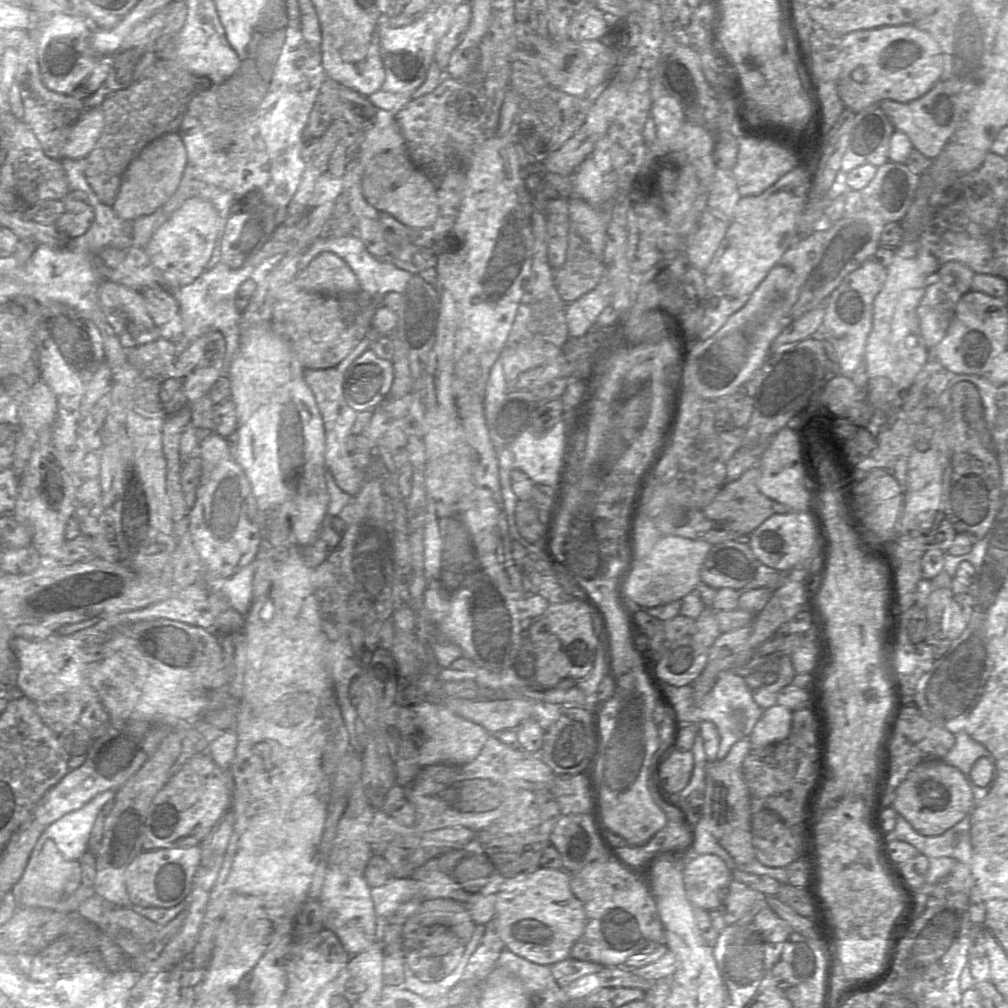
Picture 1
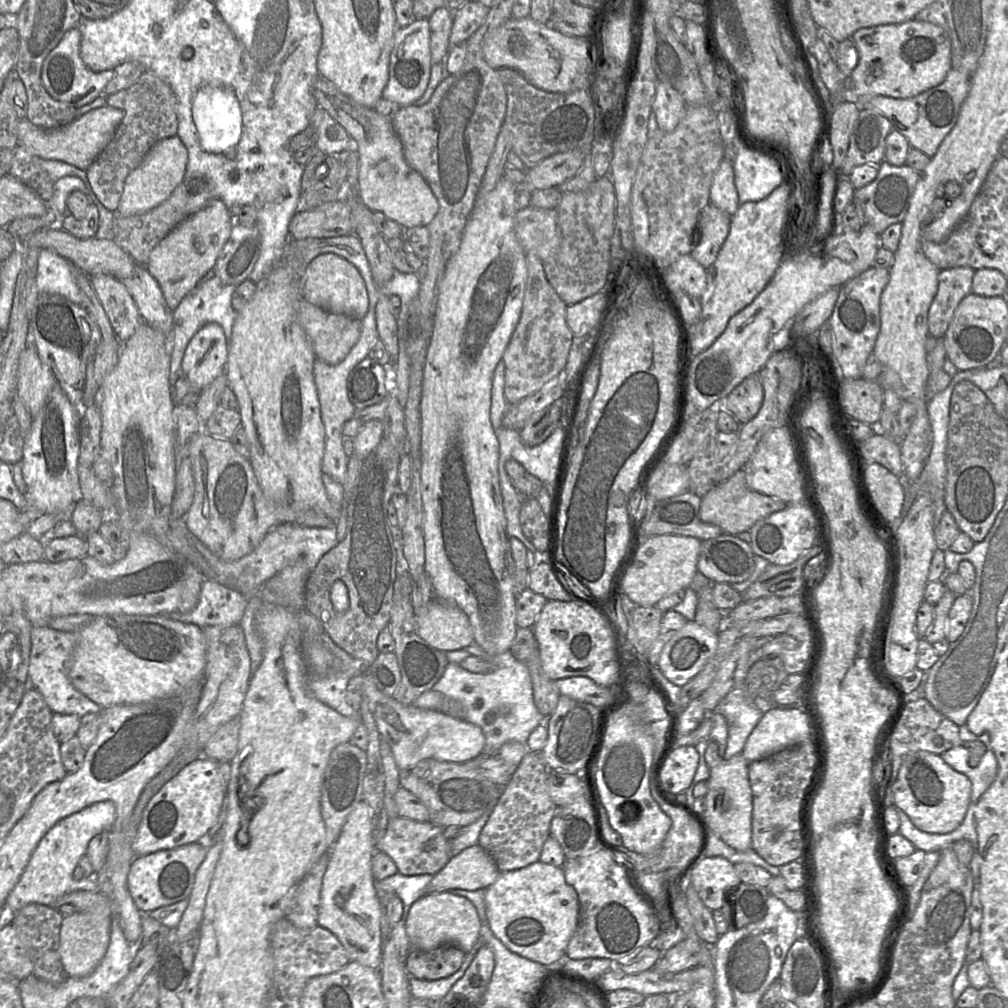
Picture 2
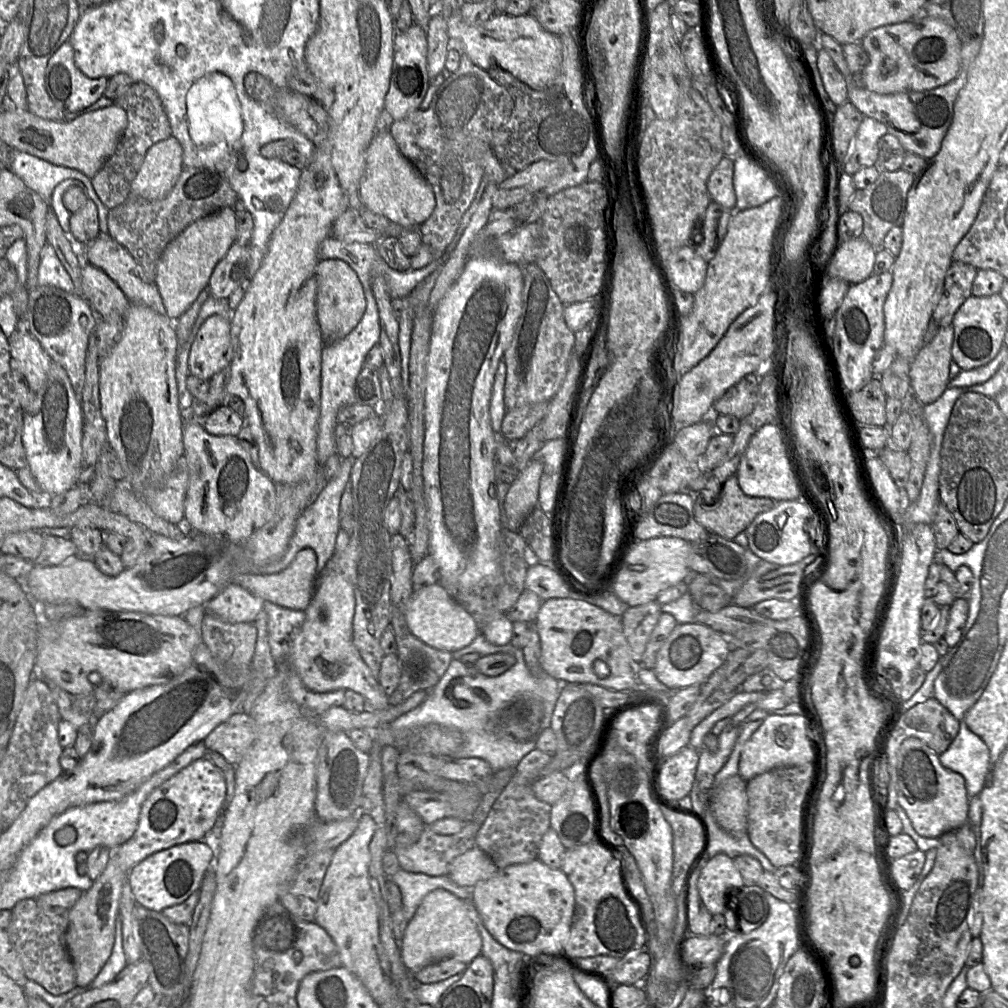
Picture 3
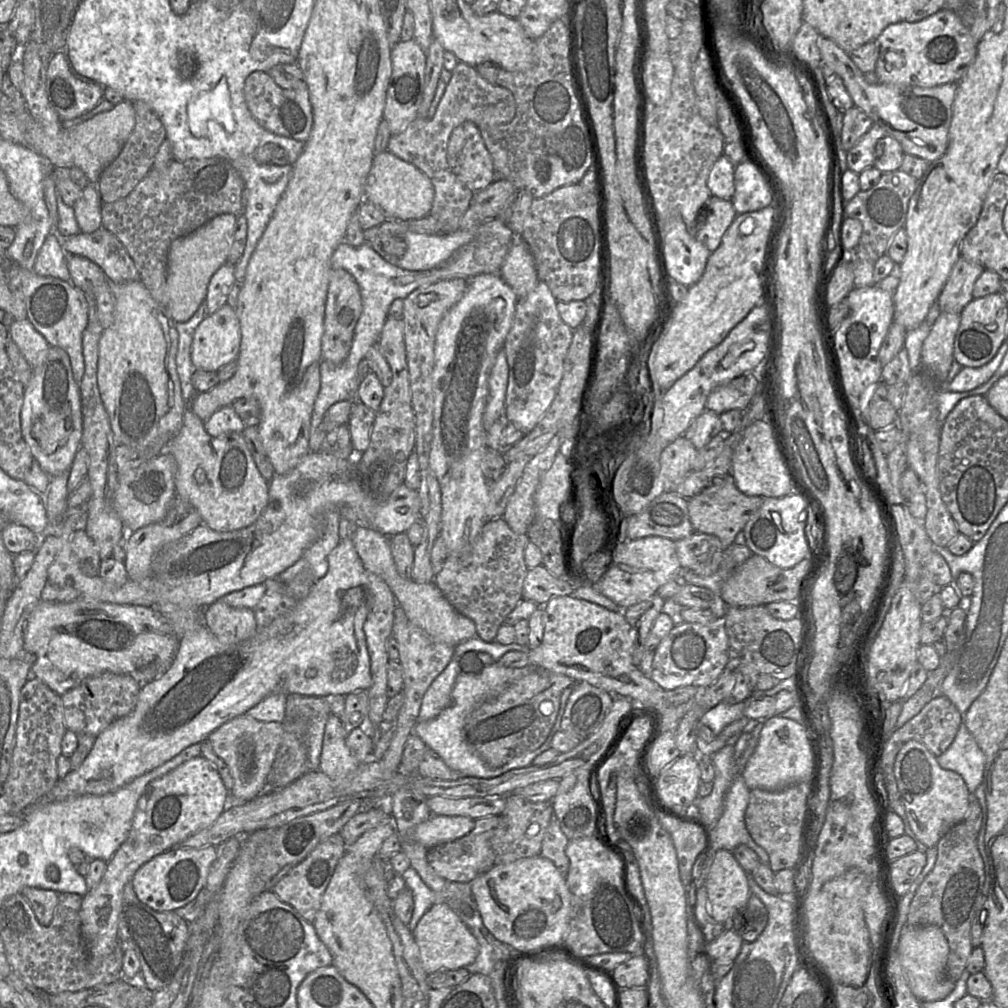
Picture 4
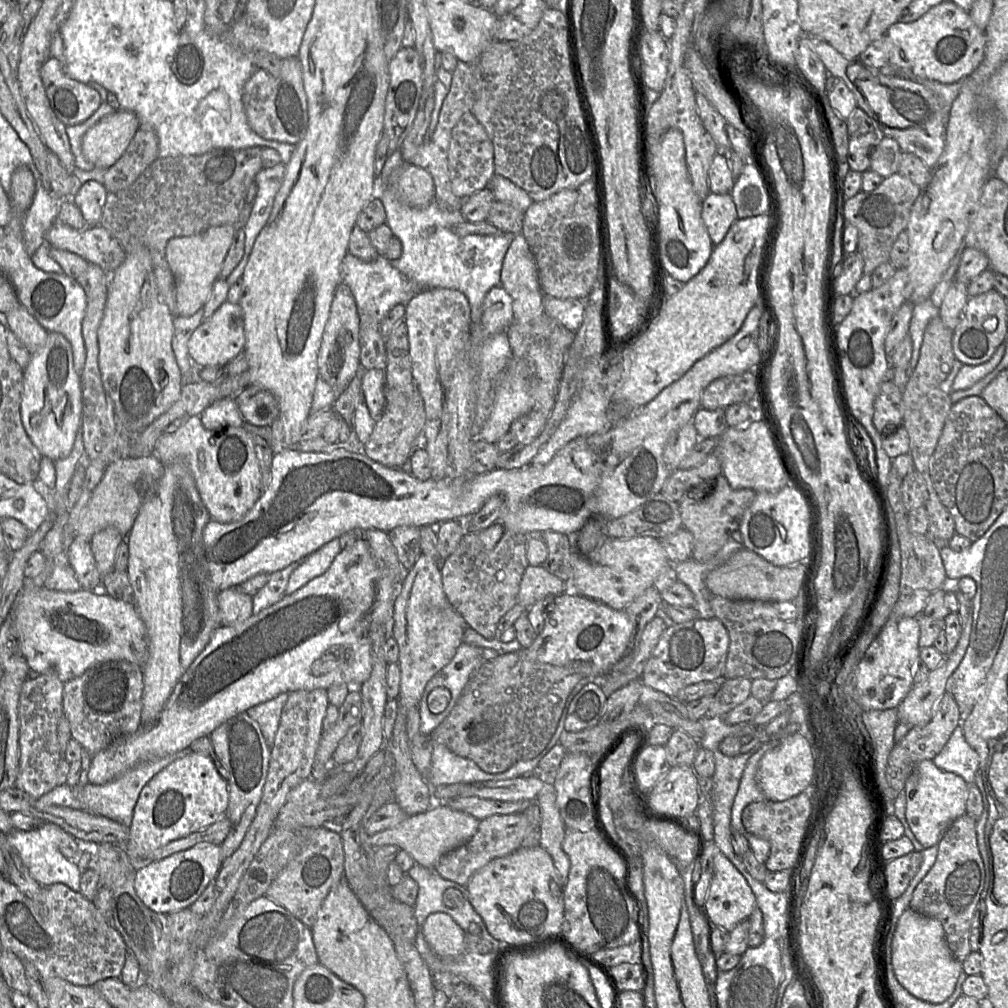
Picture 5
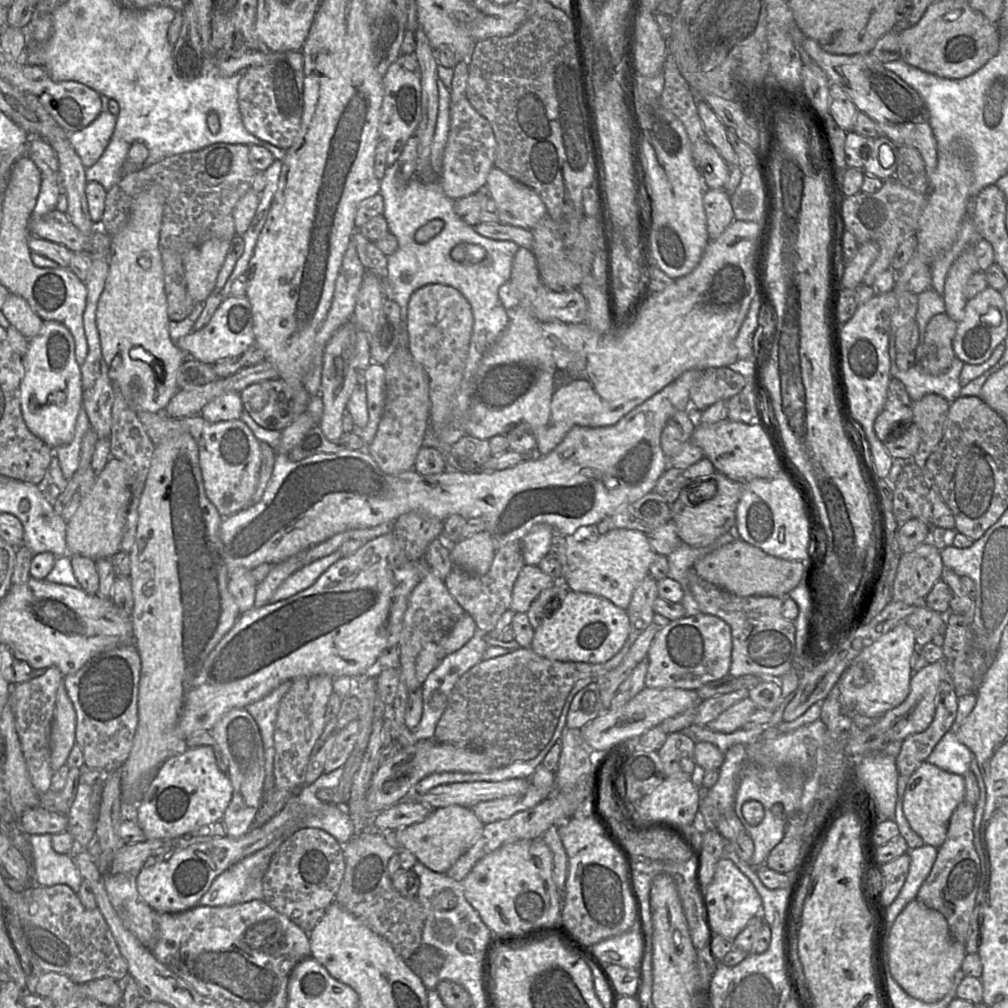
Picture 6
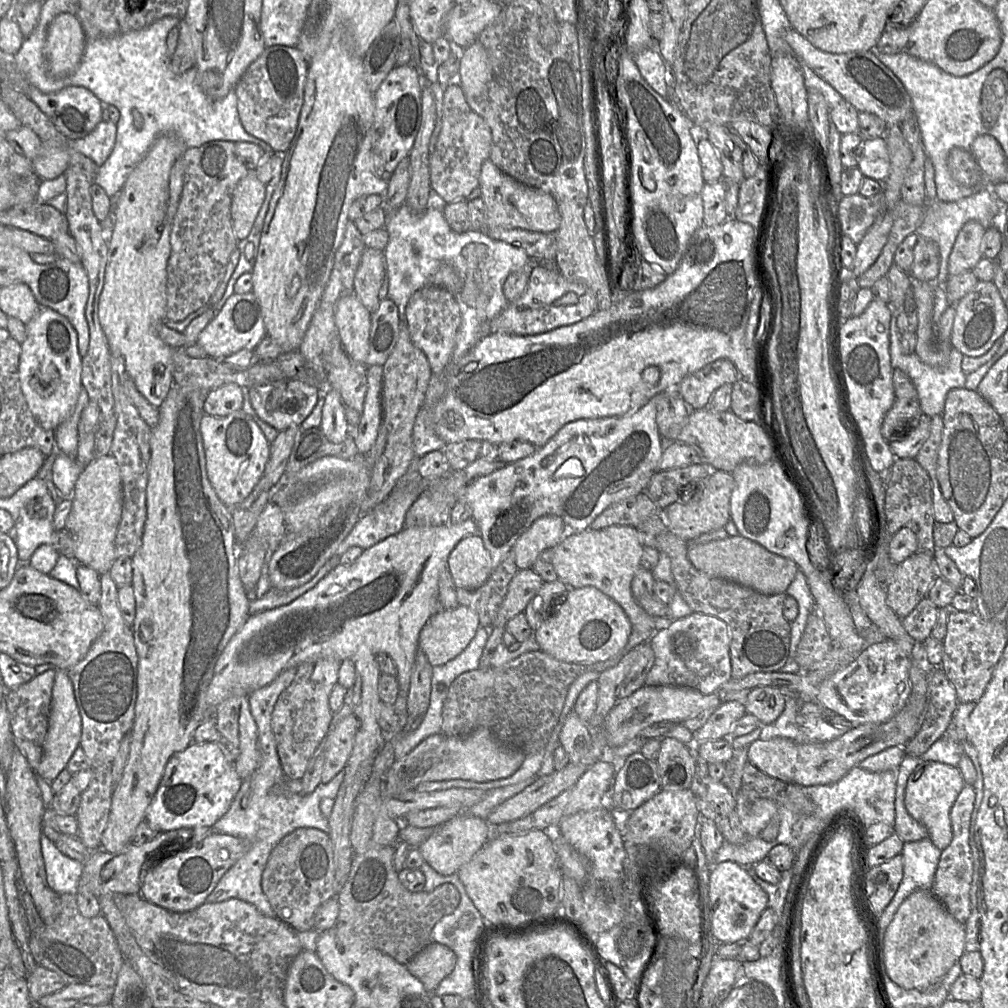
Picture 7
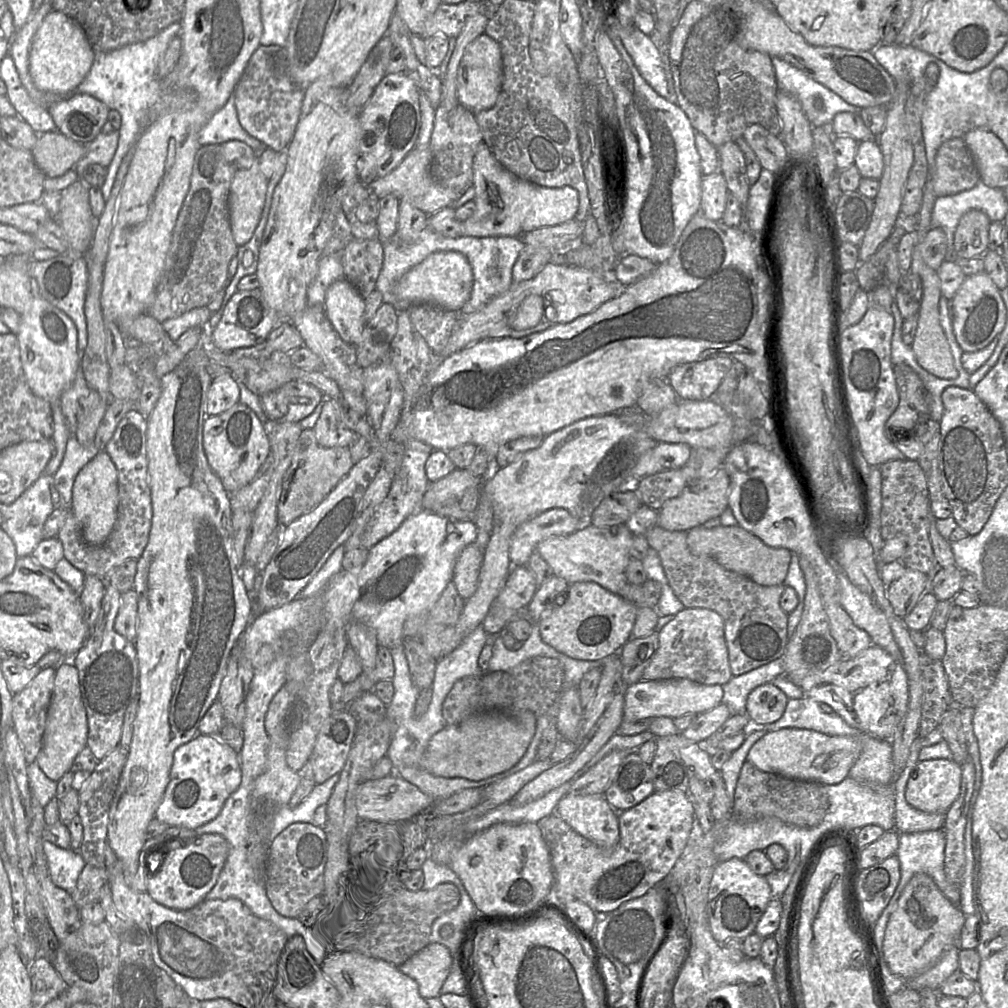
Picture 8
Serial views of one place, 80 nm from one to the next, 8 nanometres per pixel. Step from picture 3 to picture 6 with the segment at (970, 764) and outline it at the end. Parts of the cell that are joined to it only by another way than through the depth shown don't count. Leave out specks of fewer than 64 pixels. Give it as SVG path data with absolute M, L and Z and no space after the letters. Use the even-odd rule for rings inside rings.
M953 727L942 737L926 761L950 773L964 775L970 771L971 750L961 743Z

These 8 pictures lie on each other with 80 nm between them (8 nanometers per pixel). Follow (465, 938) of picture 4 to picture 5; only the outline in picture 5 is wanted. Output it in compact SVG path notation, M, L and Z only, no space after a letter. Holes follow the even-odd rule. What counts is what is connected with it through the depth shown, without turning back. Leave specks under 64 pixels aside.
M447 913L430 914L423 923L422 932L429 947L439 958L454 958L464 952L464 931Z

